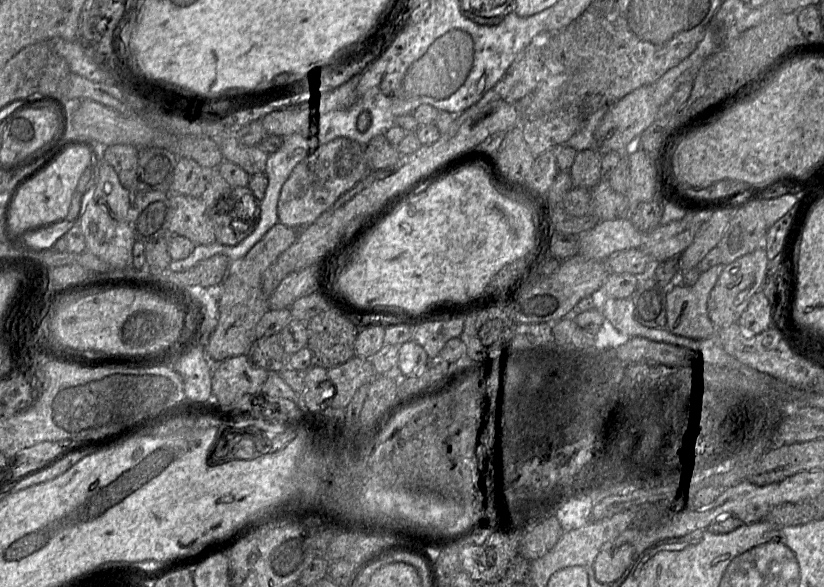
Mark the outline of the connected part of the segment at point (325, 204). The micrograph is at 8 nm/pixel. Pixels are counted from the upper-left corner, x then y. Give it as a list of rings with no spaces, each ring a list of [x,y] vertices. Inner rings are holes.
[[[338,137],[320,145],[299,162],[281,187],[277,205],[278,222],[295,229],[313,223],[370,172],[366,146],[346,137]]]

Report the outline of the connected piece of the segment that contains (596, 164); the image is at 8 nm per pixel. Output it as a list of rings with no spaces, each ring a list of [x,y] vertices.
[[[596,149],[579,151],[570,169],[574,187],[592,189],[601,179],[603,155]]]

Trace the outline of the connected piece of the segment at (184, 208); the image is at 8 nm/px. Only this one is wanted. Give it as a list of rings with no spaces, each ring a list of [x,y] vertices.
[[[218,168],[213,169],[212,178],[199,198],[190,195],[170,194],[170,222],[168,233],[189,239],[195,246],[216,242],[217,226],[230,226],[231,223],[253,220],[256,226],[259,218],[260,201],[251,190],[245,187],[231,187],[220,175]]]

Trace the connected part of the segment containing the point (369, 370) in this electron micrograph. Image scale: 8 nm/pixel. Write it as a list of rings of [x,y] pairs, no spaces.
[[[357,356],[342,365],[328,369],[327,373],[335,387],[332,409],[346,409],[356,391],[378,377],[370,360]]]

